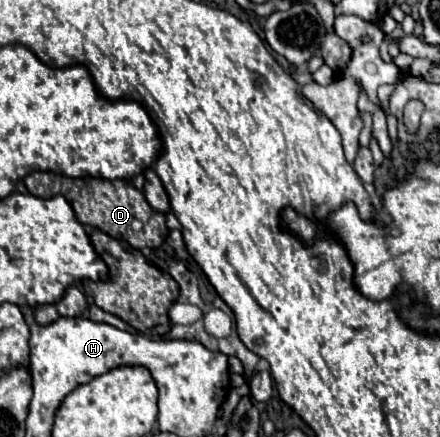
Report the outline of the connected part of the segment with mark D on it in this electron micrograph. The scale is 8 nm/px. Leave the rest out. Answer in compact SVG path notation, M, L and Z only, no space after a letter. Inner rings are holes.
M34 171L24 179L24 185L32 195L38 195L38 197L64 195L66 201L72 205L80 223L100 229L114 239L124 239L134 249L160 247L166 239L166 235L164 235L166 215L158 213L154 209L150 213L150 205L144 199L142 191L138 191L130 181L124 181L124 179L108 181L108 179L94 179L94 177L72 179L72 177L64 177L64 175L50 173L50 171L46 171L46 173ZM114 187L128 187L128 189L114 189Z

